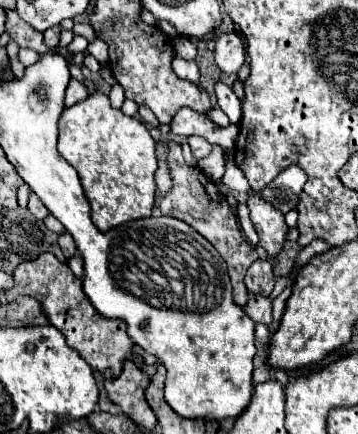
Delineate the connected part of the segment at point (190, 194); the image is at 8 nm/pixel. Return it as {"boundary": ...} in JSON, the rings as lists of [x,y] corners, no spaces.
{"boundary":[[[168,142],[166,150],[168,150],[166,160],[170,166],[170,176],[174,178],[174,190],[170,190],[170,194],[166,194],[166,198],[162,198],[162,202],[158,202],[158,208],[162,210],[164,216],[178,218],[178,220],[186,222],[188,226],[192,226],[198,234],[202,234],[220,252],[220,256],[228,264],[228,274],[230,274],[230,280],[234,286],[234,302],[238,306],[244,306],[248,300],[248,290],[244,286],[244,274],[250,268],[250,264],[254,260],[258,260],[258,252],[246,240],[234,210],[226,202],[224,194],[216,188],[216,184],[212,180],[208,180],[208,176],[200,168],[186,166],[186,162],[182,158],[180,144]]]}

